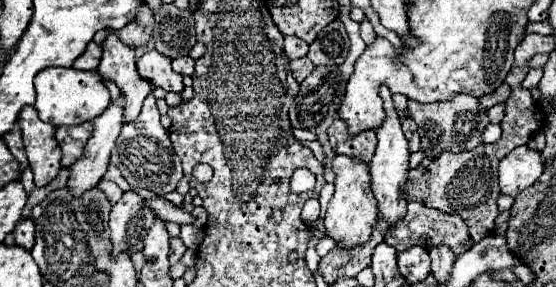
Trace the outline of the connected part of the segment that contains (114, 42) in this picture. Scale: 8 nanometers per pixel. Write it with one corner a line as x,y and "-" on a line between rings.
105,29
105,33
107,39
103,41
103,57
97,67
97,73
99,77
107,77
117,83
117,87
125,95
125,121
133,121
137,119
141,105
153,85
147,83
147,79
143,79
141,75
137,75
135,49
127,47
115,31

